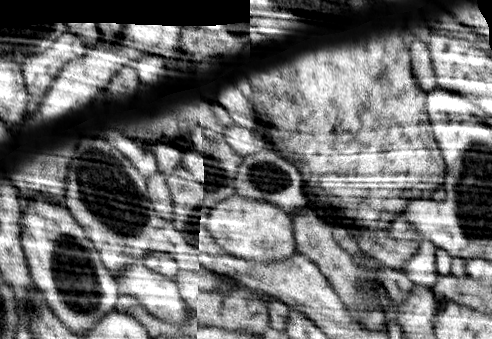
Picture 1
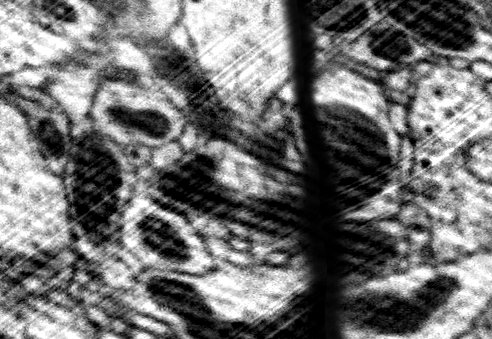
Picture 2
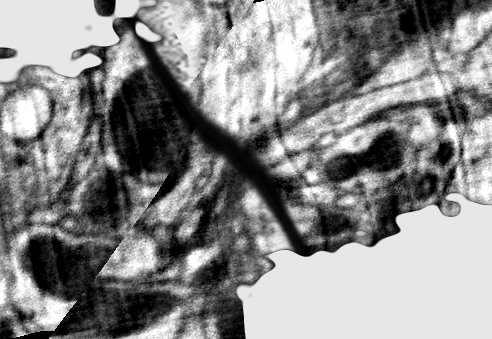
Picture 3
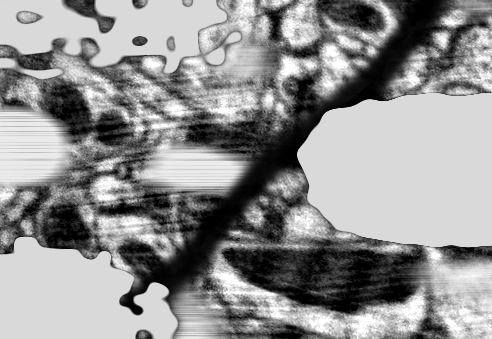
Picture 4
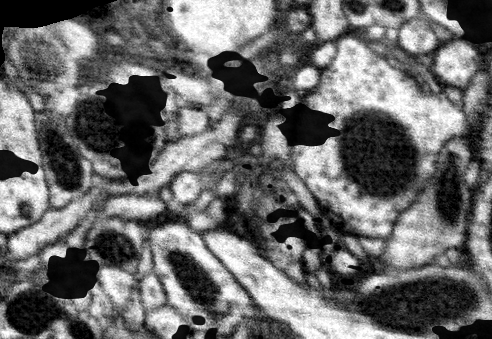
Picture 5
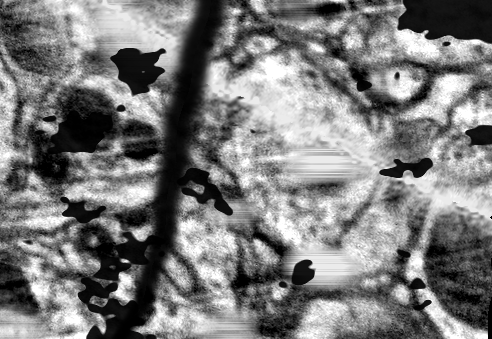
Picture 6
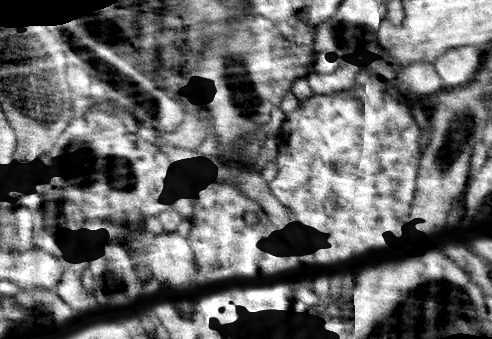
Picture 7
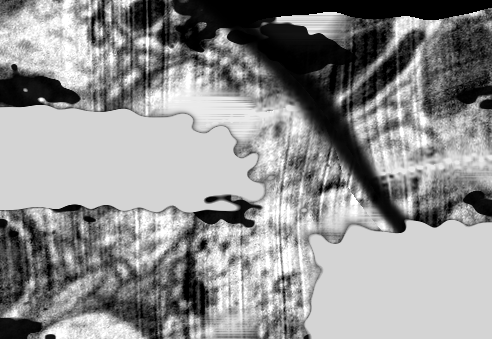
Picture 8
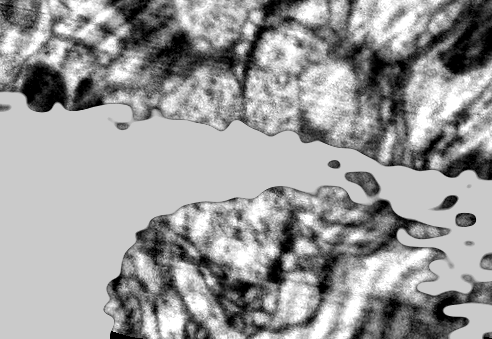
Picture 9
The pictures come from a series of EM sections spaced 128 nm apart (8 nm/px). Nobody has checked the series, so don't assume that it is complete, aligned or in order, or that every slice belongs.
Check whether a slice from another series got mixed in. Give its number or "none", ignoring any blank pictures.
1

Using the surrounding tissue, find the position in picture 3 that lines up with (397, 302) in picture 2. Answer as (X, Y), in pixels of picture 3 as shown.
(71, 266)

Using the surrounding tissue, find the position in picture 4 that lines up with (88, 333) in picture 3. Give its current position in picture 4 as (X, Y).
(332, 299)

